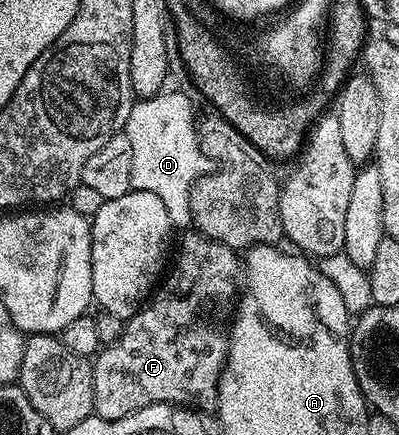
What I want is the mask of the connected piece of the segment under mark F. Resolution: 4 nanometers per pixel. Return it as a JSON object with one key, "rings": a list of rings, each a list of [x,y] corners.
{"rings":[[[199,233],[188,234],[192,235],[181,241],[172,272],[170,267],[148,302],[125,322],[120,336],[95,356],[92,410],[99,419],[121,419],[155,403],[170,403],[205,413],[216,410],[220,374],[228,356],[228,332],[242,287],[242,259],[225,243]]]}

